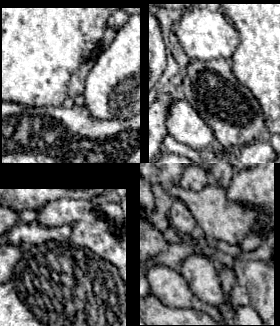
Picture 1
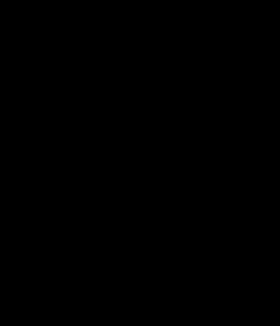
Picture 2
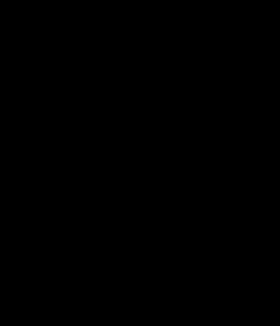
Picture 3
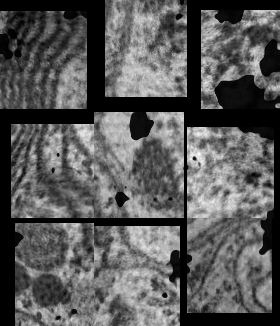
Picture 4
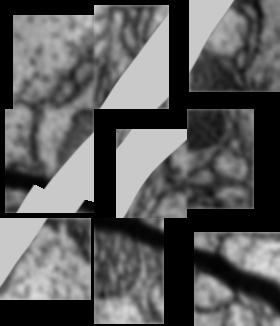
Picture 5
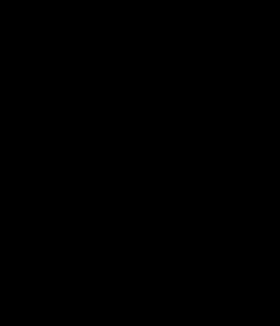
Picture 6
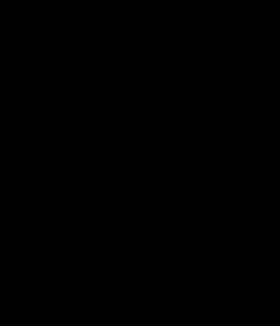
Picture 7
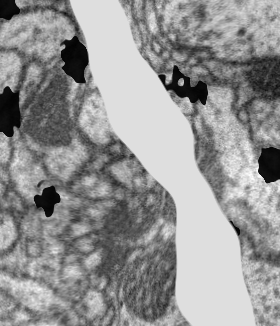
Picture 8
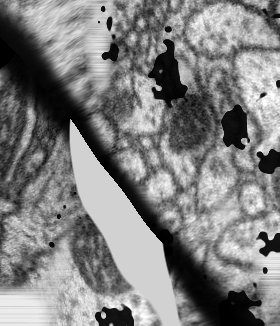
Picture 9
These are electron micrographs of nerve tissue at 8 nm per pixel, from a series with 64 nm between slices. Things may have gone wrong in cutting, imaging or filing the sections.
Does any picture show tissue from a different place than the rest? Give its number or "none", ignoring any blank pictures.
4

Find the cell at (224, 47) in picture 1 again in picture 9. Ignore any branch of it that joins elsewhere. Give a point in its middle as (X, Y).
(229, 24)

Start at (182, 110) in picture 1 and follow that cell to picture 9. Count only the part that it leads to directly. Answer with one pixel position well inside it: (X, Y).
(138, 103)

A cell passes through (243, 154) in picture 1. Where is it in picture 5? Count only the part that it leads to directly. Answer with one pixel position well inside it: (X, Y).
(232, 165)

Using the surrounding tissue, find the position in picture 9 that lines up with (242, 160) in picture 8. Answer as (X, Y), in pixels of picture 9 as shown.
(62, 160)

